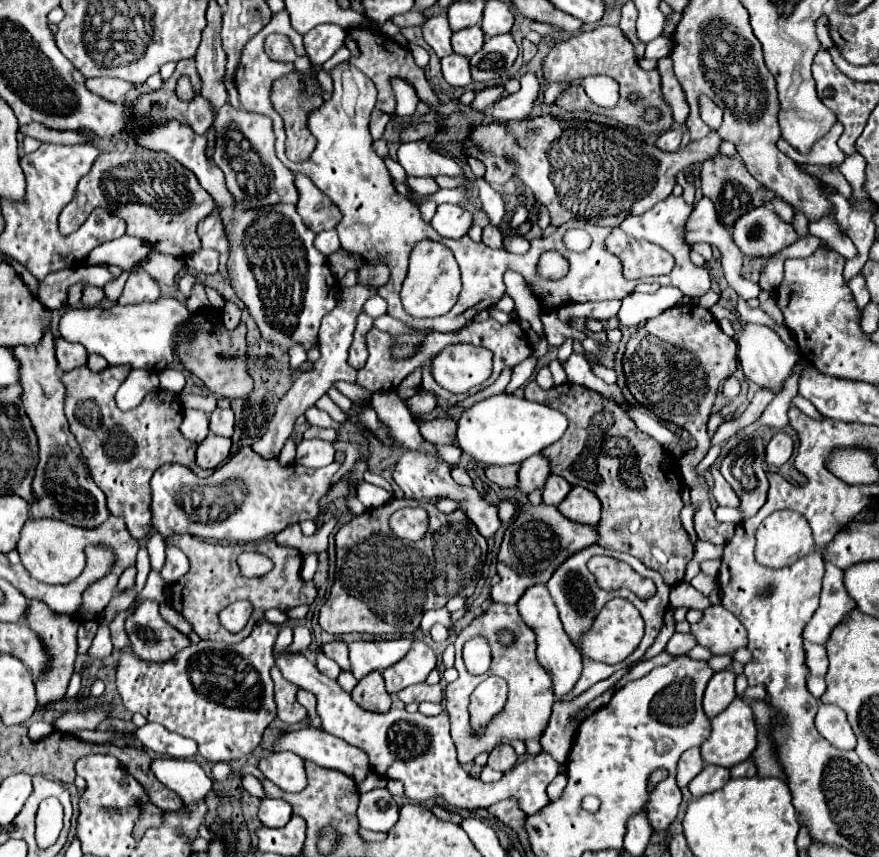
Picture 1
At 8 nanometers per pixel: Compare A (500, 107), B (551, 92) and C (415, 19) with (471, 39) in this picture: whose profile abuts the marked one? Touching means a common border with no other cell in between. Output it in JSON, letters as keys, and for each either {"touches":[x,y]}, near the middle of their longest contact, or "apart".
{"A":"apart","B":"apart","C":"apart"}

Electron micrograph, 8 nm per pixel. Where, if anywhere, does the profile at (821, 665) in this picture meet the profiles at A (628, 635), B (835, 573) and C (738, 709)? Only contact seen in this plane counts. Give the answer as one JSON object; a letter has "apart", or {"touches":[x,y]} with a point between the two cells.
{"A":"apart","B":{"touches":[814,643]},"C":"apart"}

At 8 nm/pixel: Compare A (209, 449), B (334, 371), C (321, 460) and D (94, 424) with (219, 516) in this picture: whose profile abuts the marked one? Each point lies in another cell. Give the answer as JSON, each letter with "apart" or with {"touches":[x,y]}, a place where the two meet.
{"A":{"touches":[224,461]},"B":{"touches":[260,455]},"C":{"touches":[316,467]},"D":{"touches":[151,488]}}

